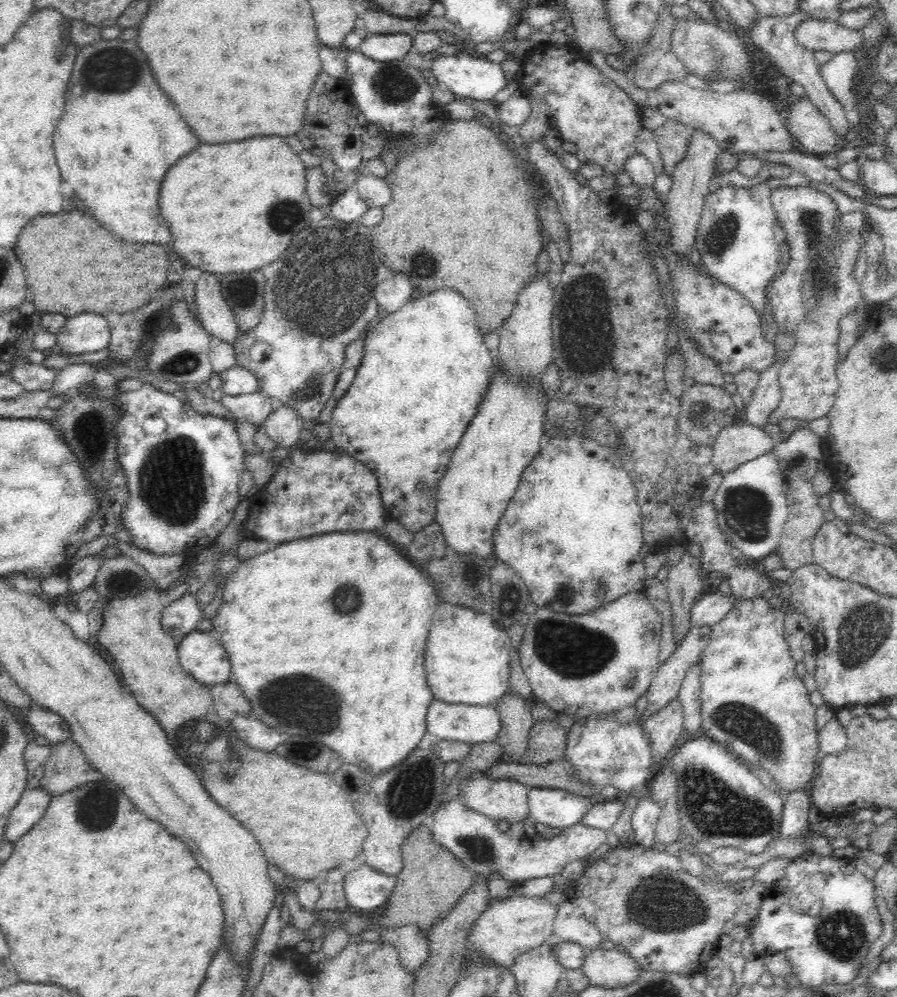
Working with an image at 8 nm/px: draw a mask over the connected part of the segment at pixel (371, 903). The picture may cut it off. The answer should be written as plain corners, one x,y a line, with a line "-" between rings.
363,863
344,876
344,892
353,911
371,914
381,910
397,887
395,876

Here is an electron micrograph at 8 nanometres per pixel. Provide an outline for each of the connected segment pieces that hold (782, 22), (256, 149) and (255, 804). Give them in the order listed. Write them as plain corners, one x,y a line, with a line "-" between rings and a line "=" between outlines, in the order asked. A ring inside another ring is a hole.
799,10
788,16
767,16
756,17
749,28
749,36
752,42
762,48
764,52
770,54
772,63
777,64
792,82
798,83
805,88
805,96
811,103
830,121
830,126
838,134
838,144
840,148
846,146
850,132
852,131
850,123
844,114
842,105
834,98
834,95
827,88
826,83
818,73
819,65
814,59
814,52
802,48
795,39
795,28
806,20
807,14
=
254,136
254,138
246,138
240,142
224,142
224,144
198,144
190,154
186,154
182,160
178,160
164,176
162,180
162,188
160,188
160,196
158,196
158,204
160,204
160,214
166,220
172,240
174,240
174,252
186,256
184,262
188,266
200,268
204,272
210,274
236,274
236,272
252,272
258,270
270,262
274,262
284,250
286,246
290,246
290,240
294,238
294,234
298,234
302,228
306,228
310,224
315,224
324,218
319,208
312,205
306,188
305,181
306,166
298,154
284,142
284,137
276,138
276,136
=
146,590
137,596
109,599
103,606
101,628
93,643
102,646
112,656
120,670
122,684
138,704
151,714
169,738
170,747
193,768
208,794
234,820
238,820
250,834
256,836
269,864
277,866
289,878
310,881
354,860
362,852
367,837
366,823
358,817
346,792
328,776
302,766
290,764
278,754
254,750
238,741
229,722
218,719
210,696
210,687
196,681
179,663
177,640
162,627
162,590

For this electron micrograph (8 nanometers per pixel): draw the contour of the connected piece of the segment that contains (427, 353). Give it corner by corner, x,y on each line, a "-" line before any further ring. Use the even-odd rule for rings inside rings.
450,288
410,298
394,312
377,319
363,338
364,356
354,380
332,409
331,438
338,450
372,470
388,518
415,533
435,520
438,482
482,400
495,353
486,347
482,332
478,332
468,300

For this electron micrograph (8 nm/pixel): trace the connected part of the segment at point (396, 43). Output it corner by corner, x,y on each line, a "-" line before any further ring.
373,34
362,40
359,51
372,61
393,62
402,60
412,41
410,34

